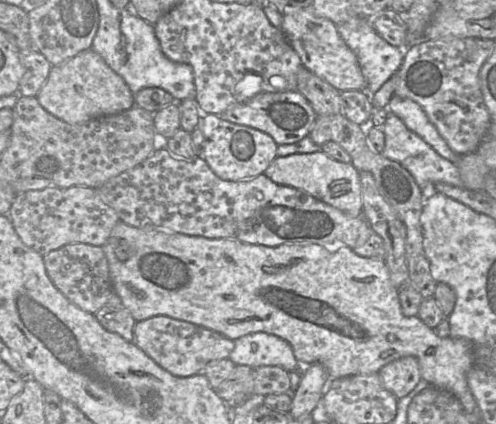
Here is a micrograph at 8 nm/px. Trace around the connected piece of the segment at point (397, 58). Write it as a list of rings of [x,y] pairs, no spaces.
[[[356,16],[337,25],[337,30],[347,46],[355,53],[360,69],[366,81],[365,92],[375,93],[400,68],[405,57],[405,50],[389,44],[373,28],[371,20]]]

